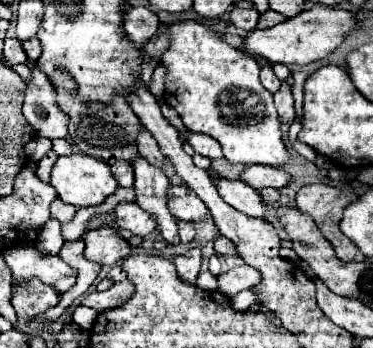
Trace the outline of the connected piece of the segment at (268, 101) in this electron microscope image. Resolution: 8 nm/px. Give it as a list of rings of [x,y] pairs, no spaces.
[[[197,21],[173,23],[169,31],[171,47],[161,57],[167,67],[163,99],[179,113],[185,127],[219,141],[223,155],[231,163],[261,163],[271,167],[289,163],[291,155],[283,143],[273,93],[259,81],[259,63],[249,55],[239,55],[237,49]]]

